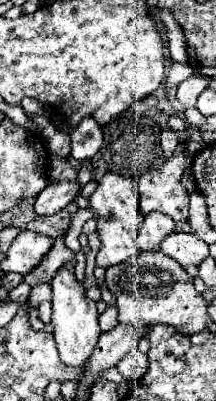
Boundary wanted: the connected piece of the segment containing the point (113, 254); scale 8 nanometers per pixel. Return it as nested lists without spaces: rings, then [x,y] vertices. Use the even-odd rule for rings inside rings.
[[[105,173],[99,181],[97,191],[89,197],[91,209],[99,215],[97,217],[97,233],[101,239],[101,249],[97,253],[97,265],[109,267],[117,263],[125,263],[139,255],[135,235],[141,227],[143,215],[139,213],[139,199],[137,199],[137,181],[129,177],[121,177],[119,173]]]

